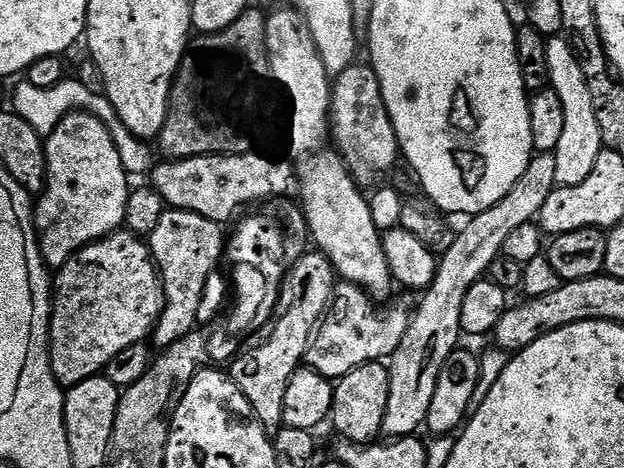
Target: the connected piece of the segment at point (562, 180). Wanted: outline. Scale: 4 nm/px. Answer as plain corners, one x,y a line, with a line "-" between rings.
552,36
548,38
546,60
550,60
550,88
562,100
564,109
564,130
558,139
556,169
554,180
557,186
573,186
582,184
590,172
594,172
594,164
600,151
605,149
602,132
598,128
598,116
594,116
594,100
590,97
590,87
586,84
586,75
578,65
578,56
574,56
572,45
567,37

